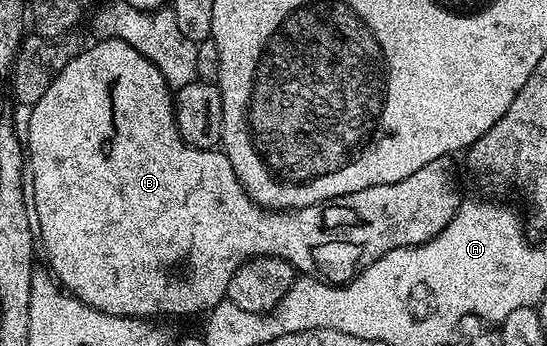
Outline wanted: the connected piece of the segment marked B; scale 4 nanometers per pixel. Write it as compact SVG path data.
M101 39L93 42L93 47L85 46L58 77L38 97L38 101L27 112L28 139L26 135L26 167L30 172L30 207L34 212L34 223L38 228L38 239L42 251L48 254L48 263L52 266L51 274L62 284L63 290L79 298L88 306L102 313L124 316L154 317L152 315L196 315L207 313L219 303L225 302L230 277L238 273L238 269L246 261L257 259L260 255L273 255L285 259L291 267L304 277L317 277L325 283L343 285L356 278L374 261L378 261L386 253L399 247L413 247L430 241L454 217L460 208L460 183L456 180L456 167L449 156L443 155L422 169L410 173L410 177L402 177L402 181L394 181L390 185L374 185L370 189L358 189L358 193L346 193L337 199L329 199L327 203L315 203L299 207L293 211L274 211L271 207L262 207L255 203L246 193L244 186L234 173L234 165L230 165L223 150L203 151L191 147L180 135L176 124L176 108L174 91L169 87L162 73L150 60L138 53L126 41L117 39Z

